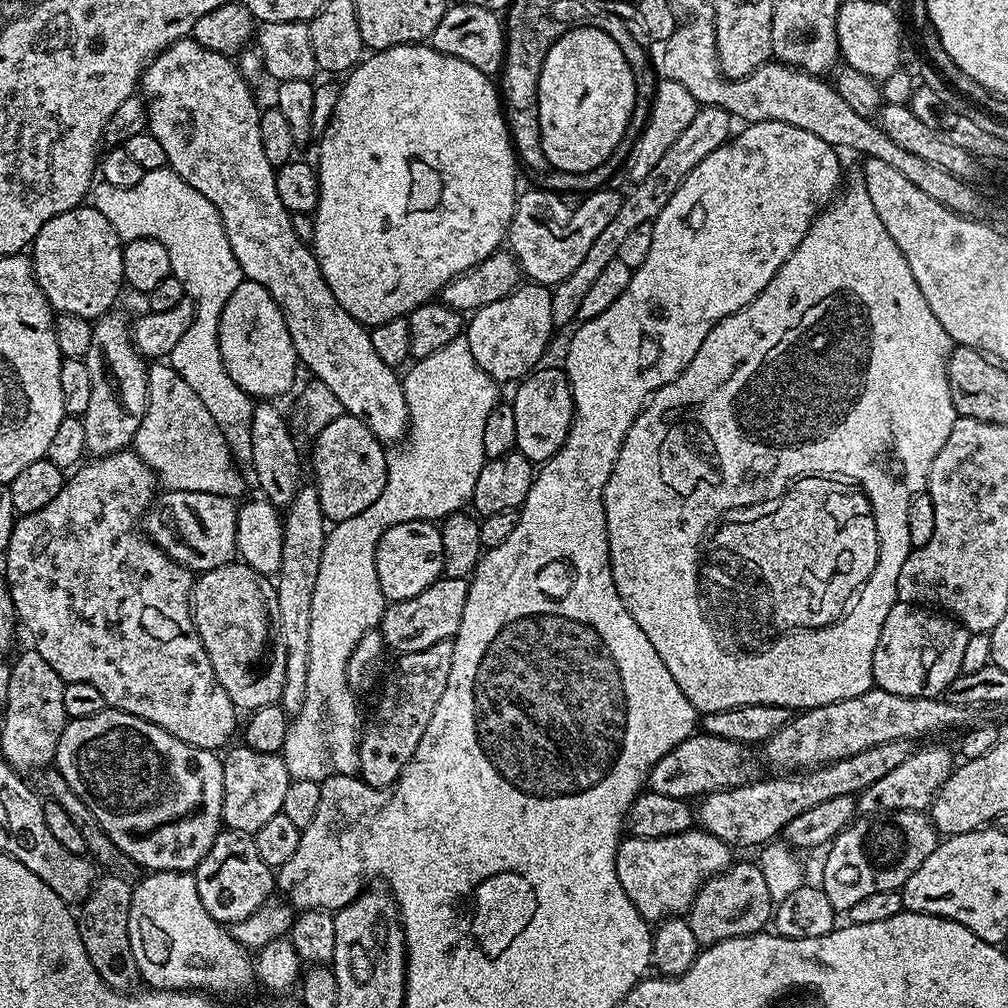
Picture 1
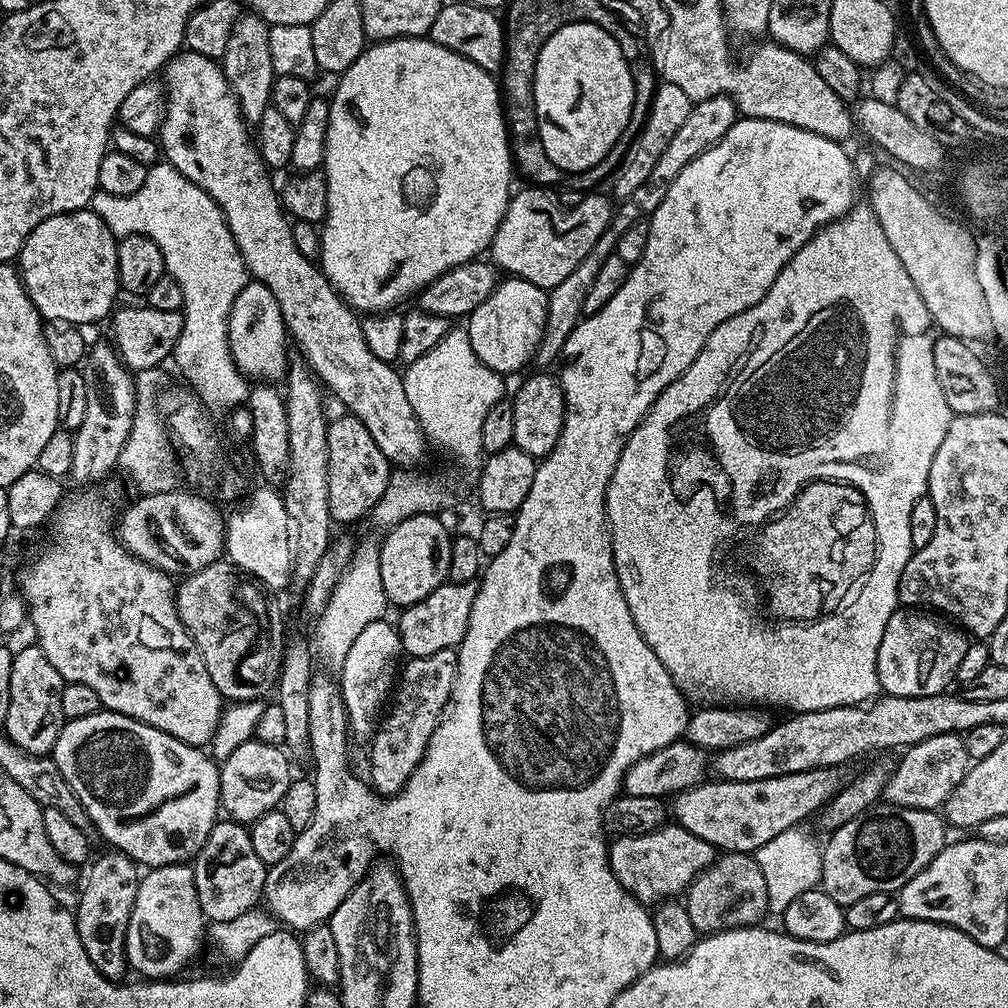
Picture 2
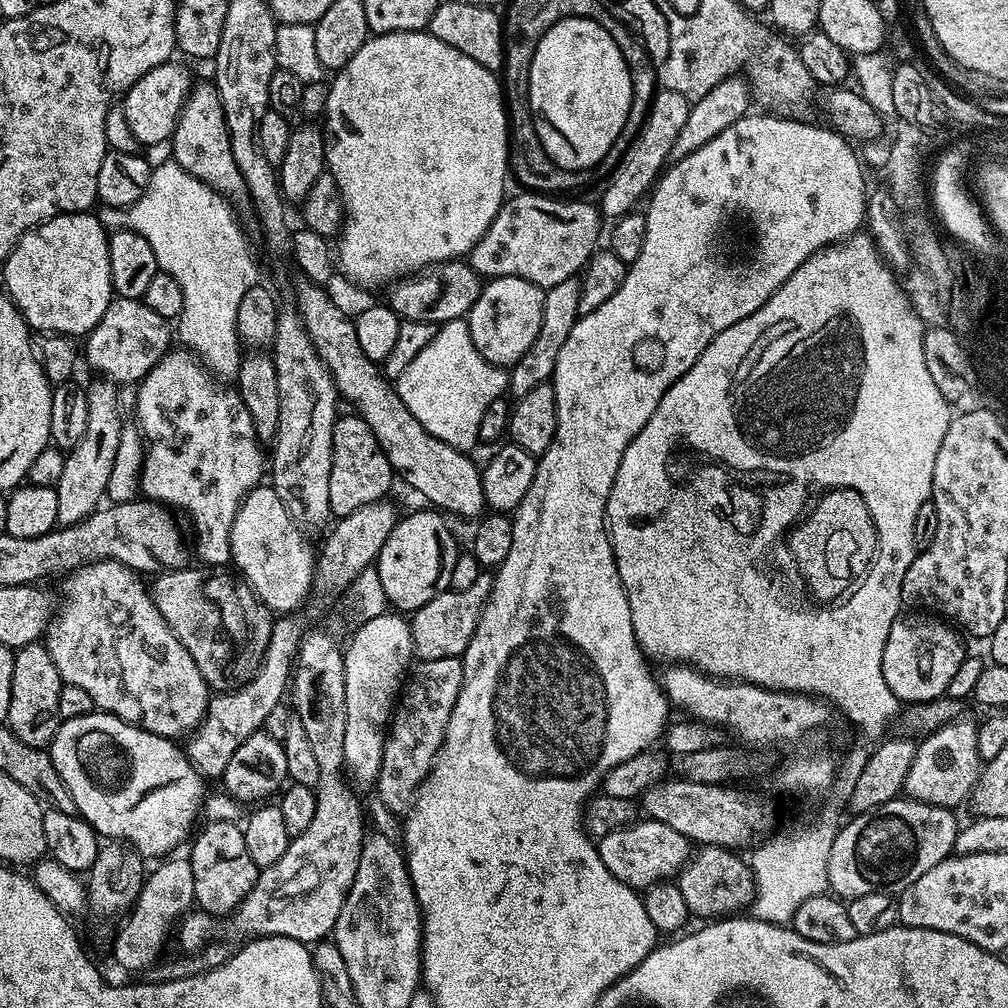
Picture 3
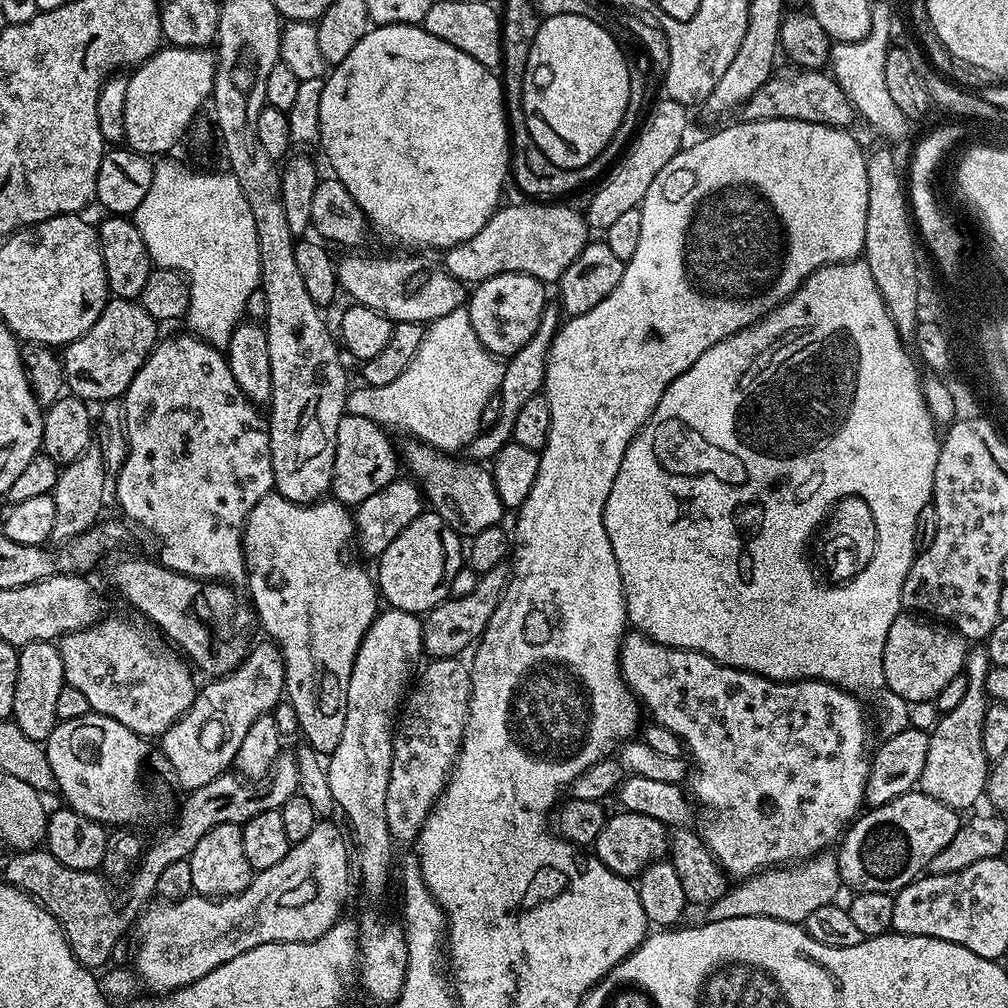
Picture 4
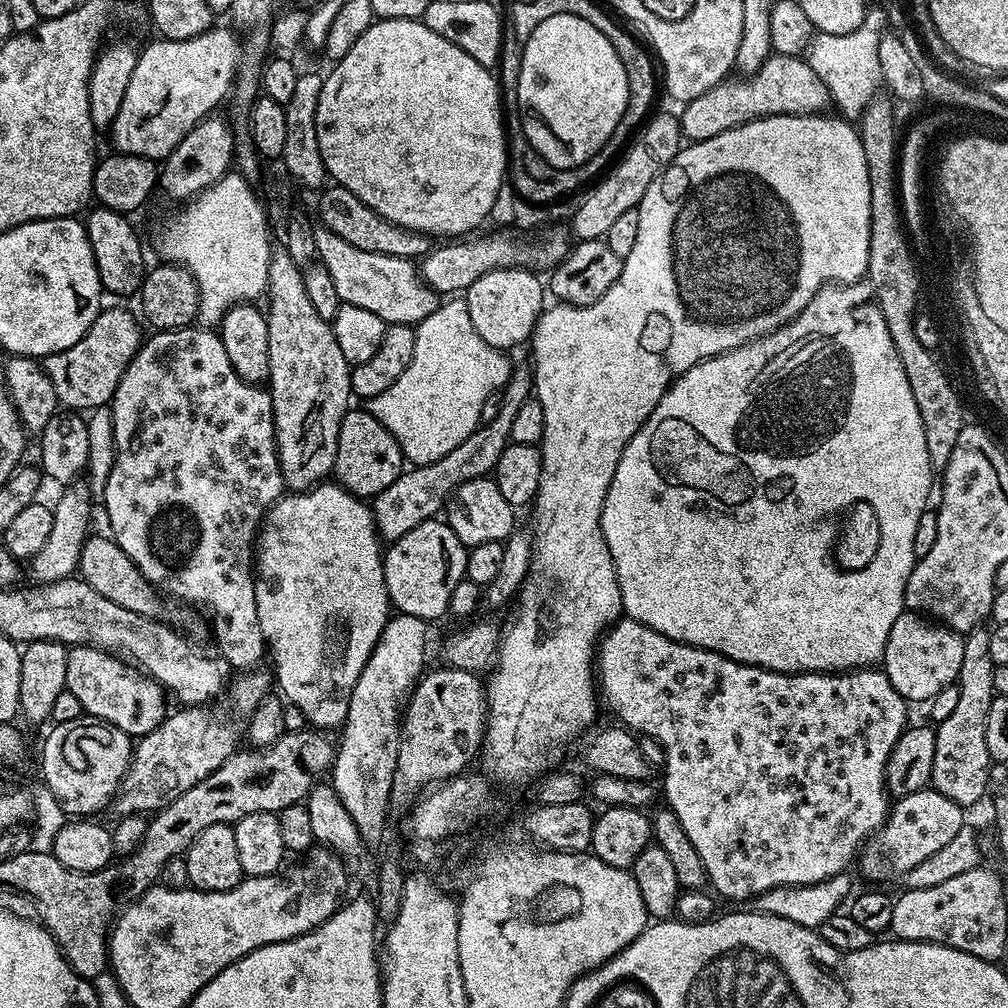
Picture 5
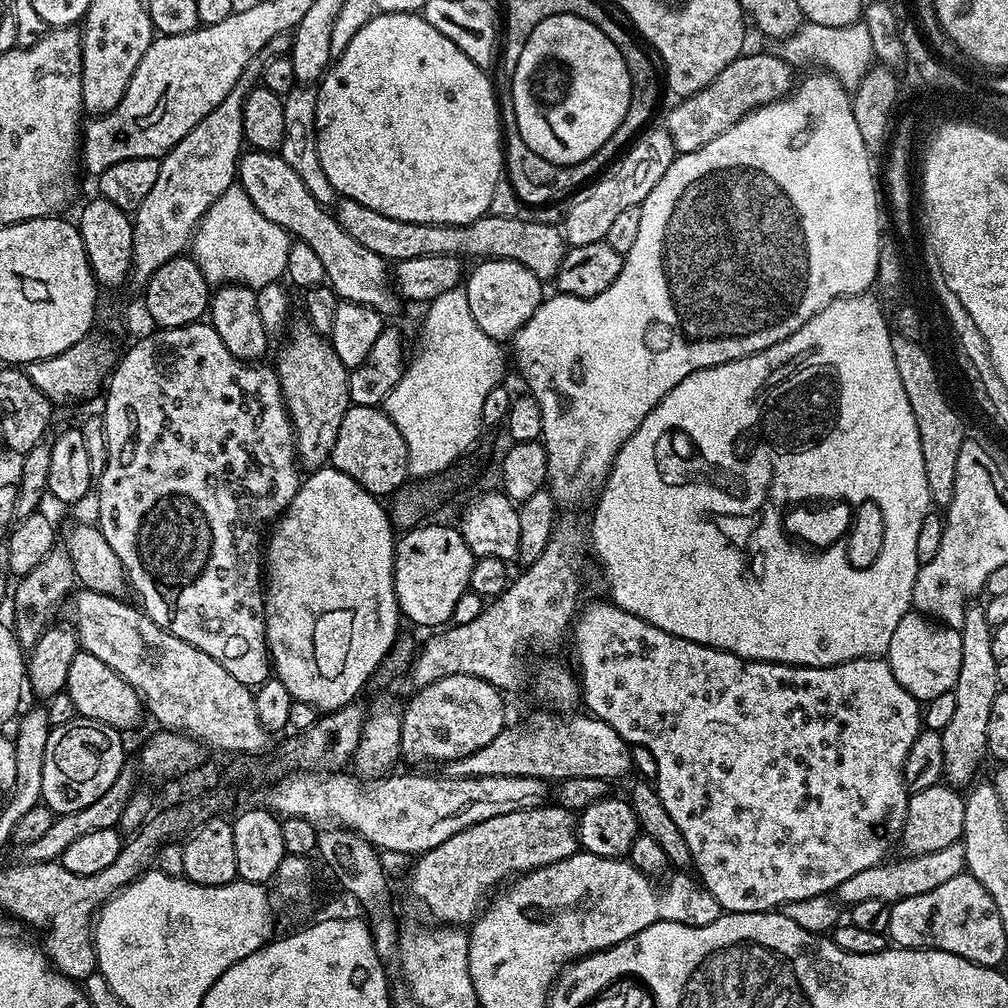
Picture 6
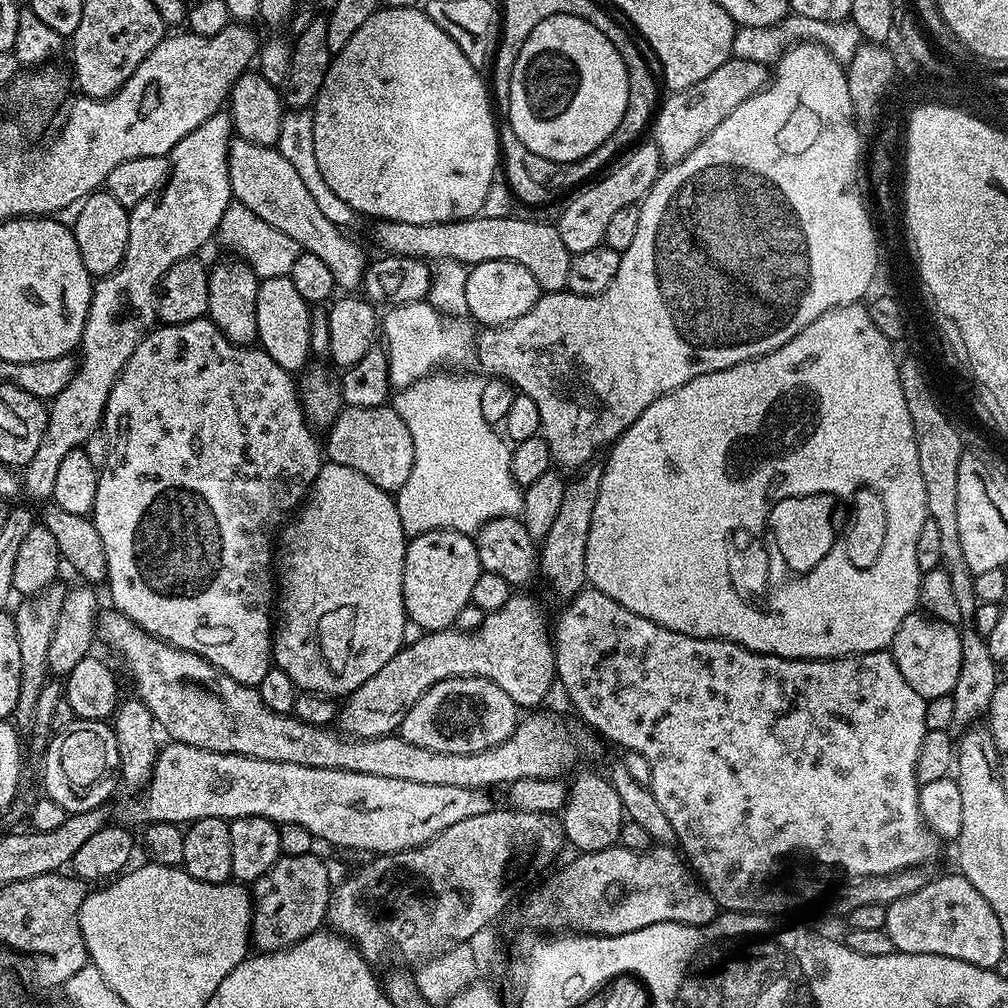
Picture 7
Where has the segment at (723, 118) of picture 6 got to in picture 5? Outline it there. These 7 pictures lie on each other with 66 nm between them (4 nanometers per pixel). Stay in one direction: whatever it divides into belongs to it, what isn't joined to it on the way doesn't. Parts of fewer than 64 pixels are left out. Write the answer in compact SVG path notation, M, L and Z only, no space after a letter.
M770 55L756 72L736 78L740 80L732 79L721 80L706 94L698 94L698 98L683 105L684 112L679 113L680 131L689 141L709 140L764 116L814 116L823 113L830 104L826 82L800 56Z

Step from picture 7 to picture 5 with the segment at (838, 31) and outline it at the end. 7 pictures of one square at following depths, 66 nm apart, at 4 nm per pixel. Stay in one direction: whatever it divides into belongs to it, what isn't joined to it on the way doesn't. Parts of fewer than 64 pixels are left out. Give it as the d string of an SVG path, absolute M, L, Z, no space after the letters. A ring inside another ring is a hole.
M883 7L867 9L862 26L850 30L850 34L813 35L808 46L806 59L809 66L826 82L828 95L833 105L841 108L843 119L849 122L859 121L871 100L877 99L882 88L882 77L878 66L878 42L888 28L888 18ZM844 111L844 112L843 112Z

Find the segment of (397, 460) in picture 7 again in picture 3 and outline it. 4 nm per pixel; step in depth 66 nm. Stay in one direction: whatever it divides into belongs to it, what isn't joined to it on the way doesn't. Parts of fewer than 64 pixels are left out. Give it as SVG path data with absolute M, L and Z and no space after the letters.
M359 414L341 416L334 426L332 435L332 465L330 466L330 506L333 517L339 518L346 514L354 514L358 506L366 506L375 500L383 500L389 495L388 487L394 481L394 473L382 446L378 446L378 438L374 438L374 430L366 426Z

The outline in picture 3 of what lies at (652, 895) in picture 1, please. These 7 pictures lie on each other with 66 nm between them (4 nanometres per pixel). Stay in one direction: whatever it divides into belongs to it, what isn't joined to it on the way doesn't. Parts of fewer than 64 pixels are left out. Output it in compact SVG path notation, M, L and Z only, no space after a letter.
M647 818L637 819L635 824L599 837L598 847L602 862L606 862L606 870L637 890L675 877L690 859L690 841L685 836L678 834L678 830L670 830L670 826L662 822Z

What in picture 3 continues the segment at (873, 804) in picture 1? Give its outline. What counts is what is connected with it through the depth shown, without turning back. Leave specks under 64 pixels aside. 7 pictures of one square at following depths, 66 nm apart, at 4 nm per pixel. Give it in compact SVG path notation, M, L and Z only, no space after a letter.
M961 718L923 737L916 745L914 762L910 762L910 774L906 774L903 795L910 800L959 809L959 804L971 797L980 777L982 761L978 754L976 726L975 719Z

